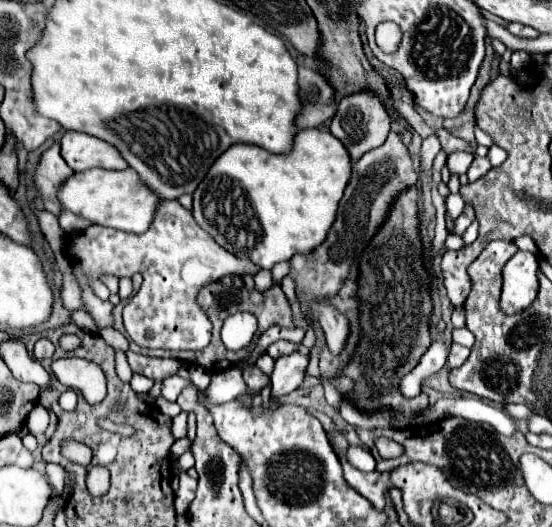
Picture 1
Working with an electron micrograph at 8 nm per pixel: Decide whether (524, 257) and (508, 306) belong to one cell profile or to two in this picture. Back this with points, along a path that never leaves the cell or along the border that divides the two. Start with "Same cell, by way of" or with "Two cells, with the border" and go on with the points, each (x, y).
Same cell, by way of (512, 267), (506, 304)

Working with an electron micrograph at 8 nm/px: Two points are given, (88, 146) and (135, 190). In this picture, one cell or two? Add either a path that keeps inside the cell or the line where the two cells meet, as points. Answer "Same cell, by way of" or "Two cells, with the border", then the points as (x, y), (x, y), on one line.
Two cells, with the border (74, 172), (79, 173), (83, 170), (90, 170), (91, 168), (102, 168), (105, 170), (121, 171), (126, 170), (128, 167)

